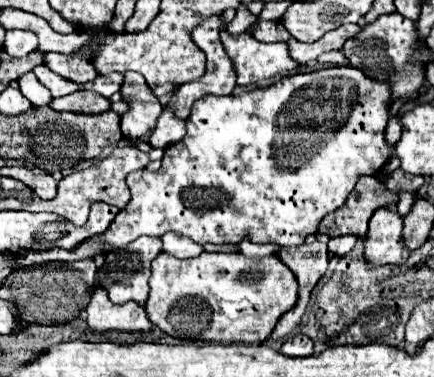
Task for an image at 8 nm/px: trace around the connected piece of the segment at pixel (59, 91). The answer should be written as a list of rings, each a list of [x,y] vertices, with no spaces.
[[[45,63],[37,65],[37,67],[33,69],[33,73],[35,73],[37,79],[51,91],[53,97],[63,97],[63,95],[67,95],[67,93],[73,93],[73,91],[81,89],[81,83],[73,83],[73,81],[69,81],[69,79],[59,77],[59,75],[53,73]]]

